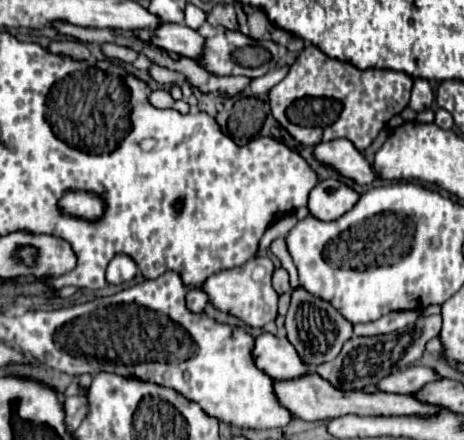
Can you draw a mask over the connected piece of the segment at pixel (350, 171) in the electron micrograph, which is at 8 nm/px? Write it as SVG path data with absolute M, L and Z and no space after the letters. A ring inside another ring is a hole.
M340 138L330 142L320 142L314 146L312 156L316 158L318 164L326 168L334 168L340 176L350 178L360 186L378 180L372 162L368 162L364 154L358 152L350 140Z

